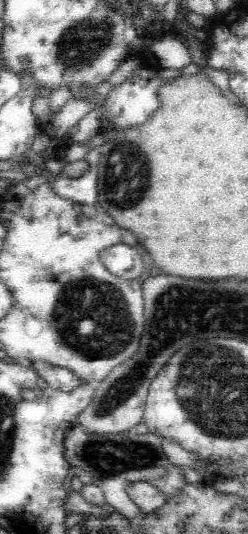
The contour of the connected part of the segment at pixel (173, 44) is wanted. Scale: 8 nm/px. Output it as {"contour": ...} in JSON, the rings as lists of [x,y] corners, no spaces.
{"contour":[[[166,36],[154,39],[150,52],[161,68],[181,69],[181,67],[192,63],[188,47],[181,39],[175,37]]]}

